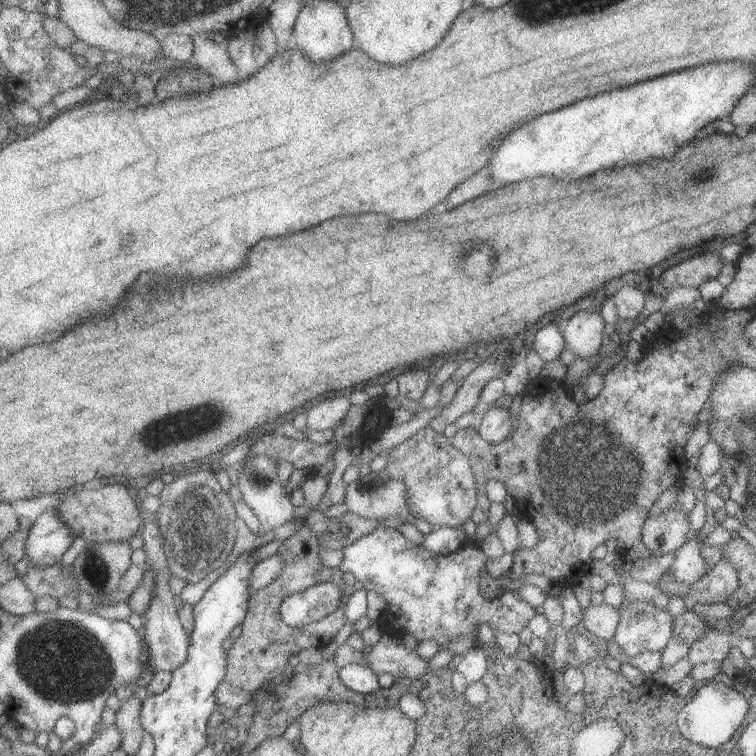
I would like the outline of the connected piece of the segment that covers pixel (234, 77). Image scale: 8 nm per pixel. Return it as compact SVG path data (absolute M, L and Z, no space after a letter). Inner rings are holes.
M206 32L193 37L195 65L221 79L223 86L240 82L240 68L234 64L230 54L231 38L220 32Z

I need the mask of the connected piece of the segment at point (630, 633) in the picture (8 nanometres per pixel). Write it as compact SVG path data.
M624 598L619 612L620 622L612 641L618 644L620 650L626 652L630 659L646 651L663 652L668 641L673 637L673 616L668 614L667 609L658 610L650 600L630 602Z

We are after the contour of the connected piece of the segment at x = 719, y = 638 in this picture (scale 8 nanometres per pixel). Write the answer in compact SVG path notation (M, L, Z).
M709 627L708 632L690 645L688 658L692 665L704 662L722 662L734 644L738 645L739 639L730 631L717 630Z

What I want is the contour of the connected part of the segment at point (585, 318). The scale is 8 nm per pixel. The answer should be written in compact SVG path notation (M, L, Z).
M593 310L579 311L564 325L568 347L577 358L598 357L604 340L604 319Z

